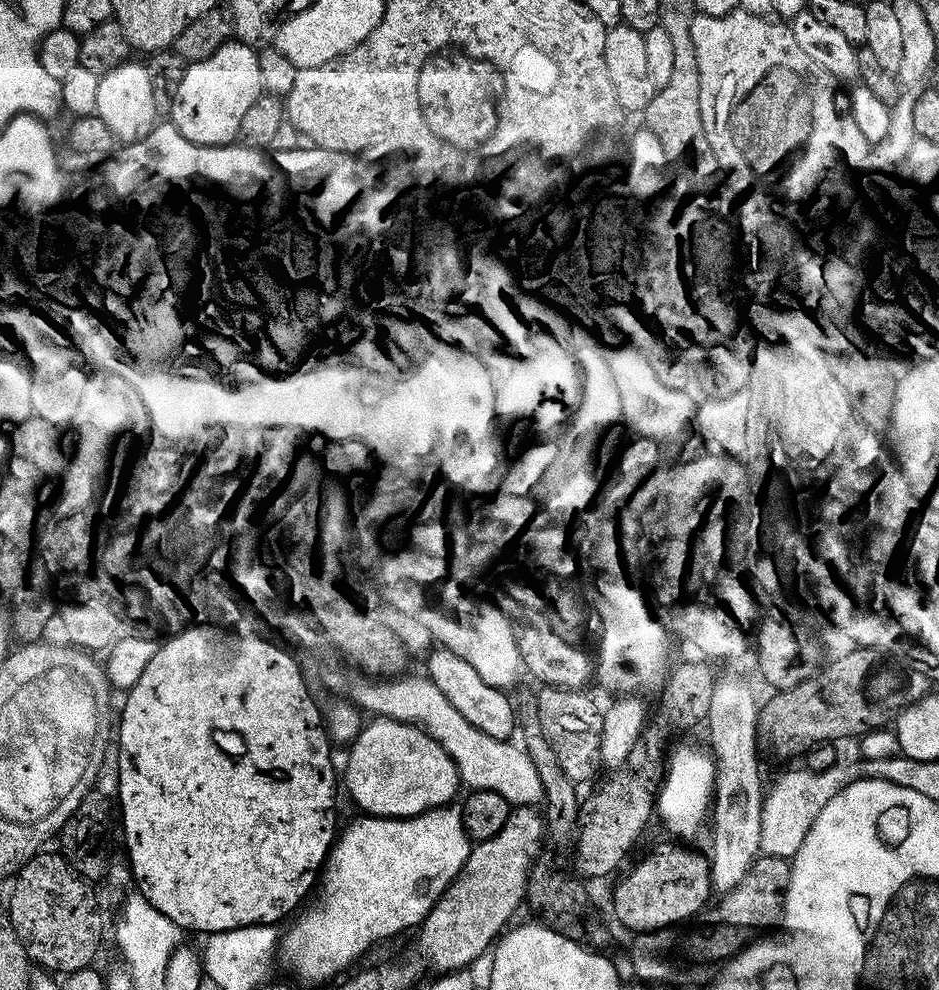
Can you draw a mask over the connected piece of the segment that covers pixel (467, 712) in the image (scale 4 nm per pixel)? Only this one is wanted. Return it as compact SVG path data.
M437 647L435 651L427 657L429 660L426 675L429 679L442 690L450 705L454 706L471 726L476 727L482 734L488 734L490 738L507 741L512 736L511 732L515 733L518 728L518 712L513 701L512 704L508 701L509 693L487 684L478 674L478 670L470 666L470 662L458 658L450 649Z

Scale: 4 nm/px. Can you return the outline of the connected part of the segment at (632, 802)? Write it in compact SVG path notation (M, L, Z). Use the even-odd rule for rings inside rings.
M647 727L628 752L628 758L589 800L581 805L574 853L576 873L583 879L602 878L612 873L645 830L655 809L655 799L666 771L666 740L660 727Z

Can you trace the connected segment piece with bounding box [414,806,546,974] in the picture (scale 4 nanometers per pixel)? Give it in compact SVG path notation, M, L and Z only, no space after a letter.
M532 806L513 807L506 818L506 826L502 826L494 838L473 843L462 870L420 921L414 932L416 960L422 967L429 968L432 974L459 972L472 966L468 964L474 963L484 951L487 953L495 945L501 933L509 927L508 919L519 910L520 904L522 908L528 895L528 875L533 870L535 856L540 852L540 843L546 840L545 817L535 811L537 809Z

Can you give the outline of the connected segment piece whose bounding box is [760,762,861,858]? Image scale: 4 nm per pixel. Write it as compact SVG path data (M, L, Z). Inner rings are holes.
M838 762L821 772L812 772L807 766L792 768L784 772L773 784L767 785L764 793L764 805L761 808L760 850L765 856L793 857L802 846L814 818L822 812L822 806L830 802L836 792L840 792L861 775L856 764Z

